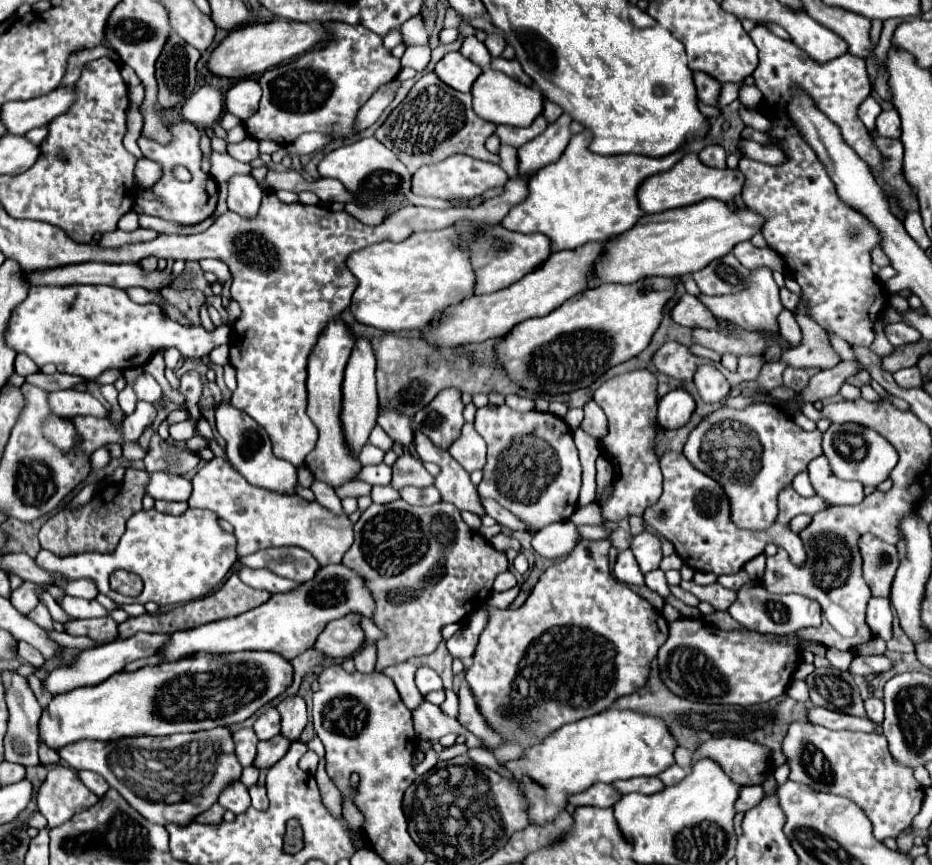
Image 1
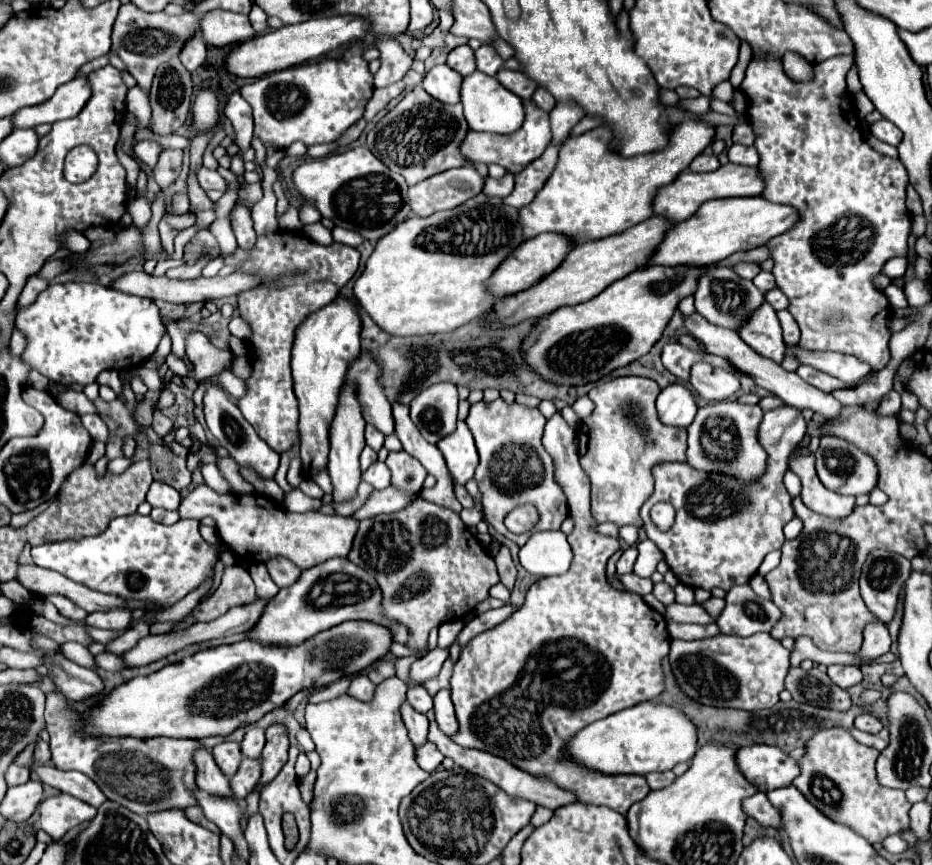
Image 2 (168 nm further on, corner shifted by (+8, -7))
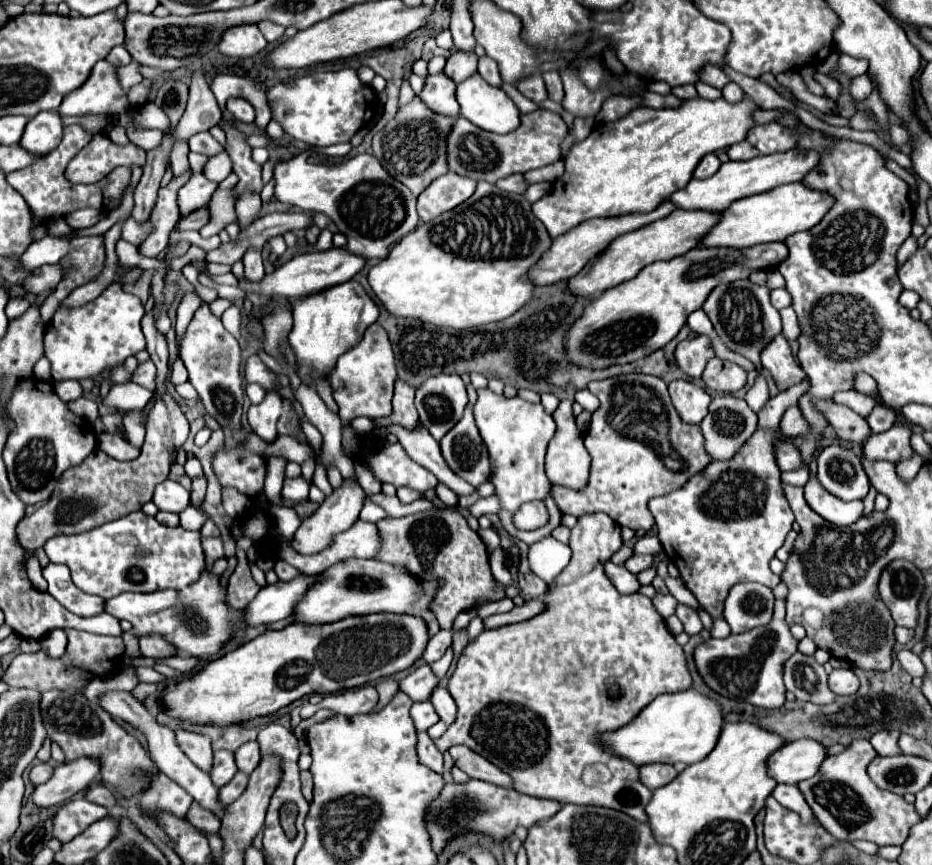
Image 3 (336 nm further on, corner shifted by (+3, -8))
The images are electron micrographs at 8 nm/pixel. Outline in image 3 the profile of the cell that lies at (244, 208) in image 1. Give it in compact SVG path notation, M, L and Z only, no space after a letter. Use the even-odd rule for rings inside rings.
M250 248L244 258L244 274L246 274L246 280L262 280L264 276L264 266L262 266L262 256L260 256L260 250L254 250Z

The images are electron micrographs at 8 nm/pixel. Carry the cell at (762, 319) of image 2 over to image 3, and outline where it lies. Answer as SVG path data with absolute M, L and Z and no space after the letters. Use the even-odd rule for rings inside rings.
M782 334L776 336L762 350L762 366L770 372L772 380L776 382L776 388L780 392L788 390L794 384L800 384L806 378L806 374L802 372L802 368L794 360L794 356L790 352L790 346L788 346L788 342Z

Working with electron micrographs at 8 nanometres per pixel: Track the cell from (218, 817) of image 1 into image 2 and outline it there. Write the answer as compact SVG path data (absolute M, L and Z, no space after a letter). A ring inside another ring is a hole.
M187 807L185 815L187 815L189 821L193 821L193 823L197 823L197 825L201 825L201 827L213 831L213 833L219 833L219 827L215 823L211 823L209 819L205 819L205 815L203 815L203 811L199 807Z

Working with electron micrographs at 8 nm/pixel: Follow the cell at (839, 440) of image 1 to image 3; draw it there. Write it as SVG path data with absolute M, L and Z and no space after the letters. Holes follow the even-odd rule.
M840 444L826 446L818 456L818 482L840 500L862 500L870 490L870 480L854 450Z

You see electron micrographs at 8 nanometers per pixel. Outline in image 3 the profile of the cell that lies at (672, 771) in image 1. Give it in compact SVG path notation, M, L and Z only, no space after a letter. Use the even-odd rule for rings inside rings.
M644 764L638 770L642 784L650 790L656 790L676 778L676 770L670 764Z

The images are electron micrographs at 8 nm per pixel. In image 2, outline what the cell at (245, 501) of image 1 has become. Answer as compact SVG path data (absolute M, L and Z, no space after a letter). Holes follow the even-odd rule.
M197 485L179 507L181 519L205 519L213 517L217 523L219 537L227 545L227 549L243 559L251 557L253 561L267 561L269 557L283 555L291 559L297 567L309 569L333 557L345 557L351 549L353 535L357 531L357 519L341 517L341 515L323 515L319 511L309 513L291 513L275 505L271 499L251 493L251 495L235 495L235 493L217 493L209 485Z

